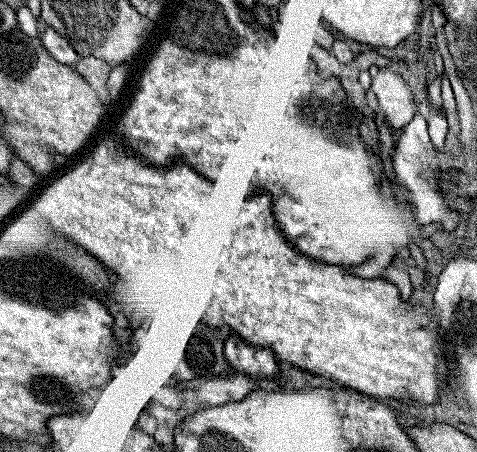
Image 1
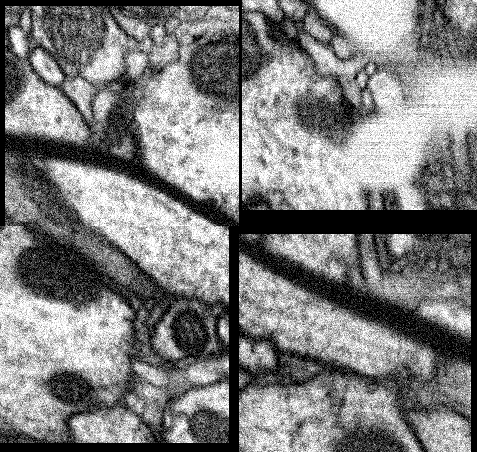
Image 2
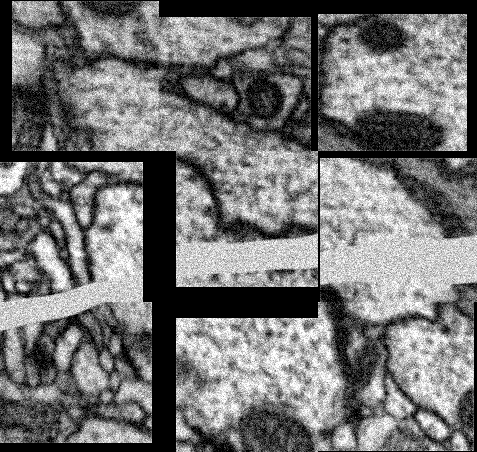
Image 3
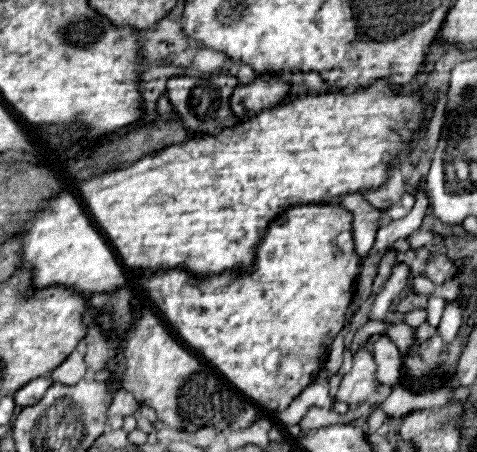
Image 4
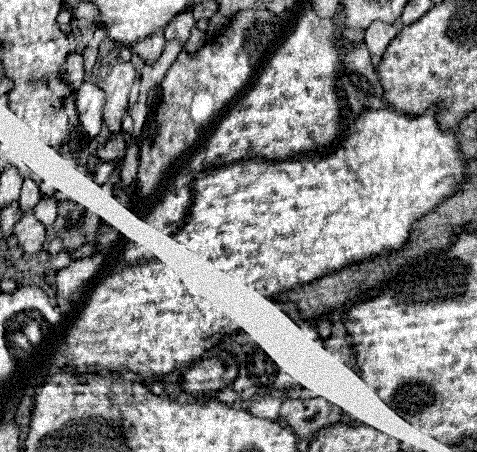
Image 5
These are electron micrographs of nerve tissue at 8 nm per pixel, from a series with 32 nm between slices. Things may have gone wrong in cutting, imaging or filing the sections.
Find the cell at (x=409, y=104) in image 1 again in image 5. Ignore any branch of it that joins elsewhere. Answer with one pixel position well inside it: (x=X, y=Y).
(x=119, y=84)

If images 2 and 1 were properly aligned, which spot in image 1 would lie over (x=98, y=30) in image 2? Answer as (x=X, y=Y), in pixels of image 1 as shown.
(x=110, y=11)

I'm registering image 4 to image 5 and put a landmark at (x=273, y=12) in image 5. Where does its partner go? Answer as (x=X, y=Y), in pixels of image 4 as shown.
(x=213, y=428)

